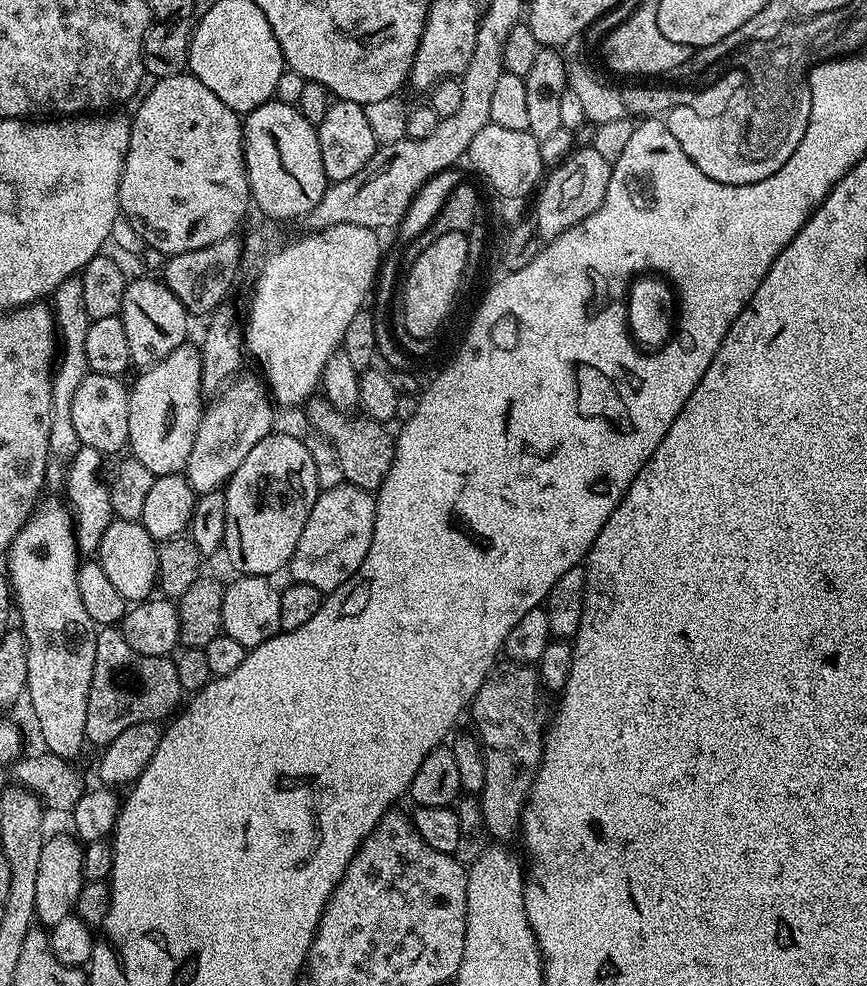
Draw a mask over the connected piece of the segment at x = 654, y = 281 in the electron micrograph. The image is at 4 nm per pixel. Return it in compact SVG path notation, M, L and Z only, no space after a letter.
M636 268L636 272L624 280L624 296L620 296L620 304L624 304L624 336L628 336L628 344L632 344L636 356L658 355L662 345L674 338L680 320L684 320L684 296L680 296L680 284L676 284L672 272L664 272L664 268Z

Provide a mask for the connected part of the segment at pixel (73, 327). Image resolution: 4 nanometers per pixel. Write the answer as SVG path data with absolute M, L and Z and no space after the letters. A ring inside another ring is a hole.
M74 275L60 283L52 295L53 316L56 319L57 333L60 341L60 351L53 371L52 380L52 418L50 442L48 443L49 464L44 475L45 487L58 491L65 485L67 465L74 459L81 447L80 439L74 431L71 421L70 407L74 393L88 374L86 362L86 335L91 324L86 311L86 301L83 299L83 285L80 276Z

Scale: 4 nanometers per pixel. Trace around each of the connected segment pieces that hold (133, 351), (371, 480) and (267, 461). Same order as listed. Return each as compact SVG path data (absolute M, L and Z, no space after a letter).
M160 278L129 279L119 317L122 326L126 326L132 364L140 370L153 368L158 362L162 362L162 358L166 358L166 354L174 354L174 350L178 350L178 346L182 346L189 339L190 314Z
M323 398L309 399L307 408L309 422L320 431L317 433L327 440L338 454L338 462L342 466L345 481L373 494L379 492L394 462L396 446L393 433L391 431L388 433L384 429L387 427L381 421L367 418L355 420L355 415L340 412L330 401Z
M280 430L273 431L272 435L262 438L262 442L258 442L258 446L254 446L254 450L250 450L250 454L246 454L242 466L238 466L238 470L234 470L234 474L223 489L224 501L226 502L226 534L224 535L222 552L223 555L228 555L229 562L237 568L235 571L246 576L267 576L269 578L275 577L275 572L283 573L292 560L294 546L298 546L298 538L302 538L302 526L306 526L306 518L310 518L310 510L320 491L314 470L314 458L310 458L310 450L303 439L300 441L298 437L291 436L288 432L280 432Z

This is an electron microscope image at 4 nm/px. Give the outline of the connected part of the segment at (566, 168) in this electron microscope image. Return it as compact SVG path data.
M592 146L579 148L577 147L567 160L555 165L539 185L538 195L535 197L537 200L534 228L545 241L555 240L575 224L590 218L590 214L594 214L594 210L598 210L598 206L602 206L606 198L606 186L610 186L612 164L602 158Z

